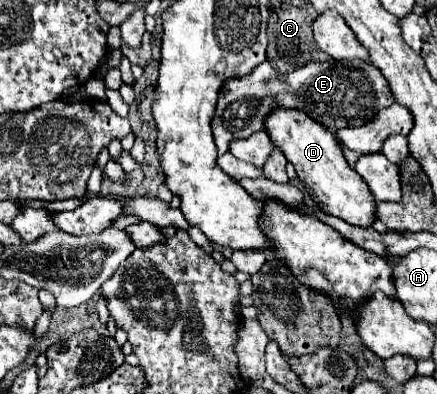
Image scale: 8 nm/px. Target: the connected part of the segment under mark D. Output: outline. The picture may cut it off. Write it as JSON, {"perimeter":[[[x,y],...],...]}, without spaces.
{"perimeter":[[[274,110],[274,114],[266,118],[266,130],[274,146],[278,146],[286,160],[294,164],[300,182],[320,210],[356,226],[370,226],[376,220],[374,198],[370,198],[370,190],[366,190],[358,172],[348,166],[334,132],[300,110]]]}

